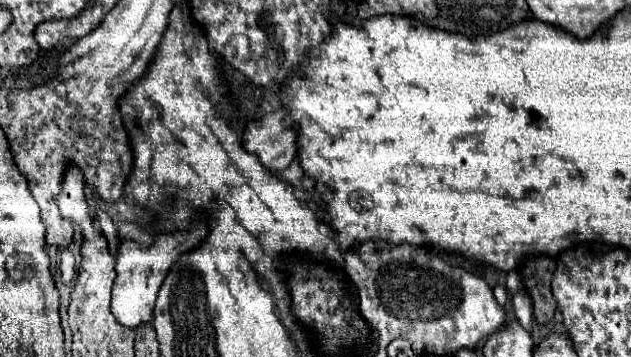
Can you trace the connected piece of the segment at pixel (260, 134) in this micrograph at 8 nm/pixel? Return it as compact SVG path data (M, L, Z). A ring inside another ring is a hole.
M287 110L267 114L259 122L251 122L245 130L245 150L259 156L259 160L273 172L285 170L297 156L299 126L289 122Z

